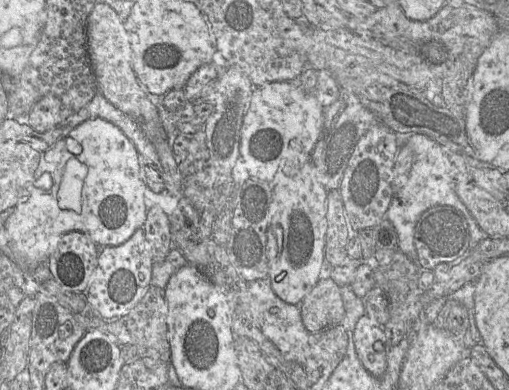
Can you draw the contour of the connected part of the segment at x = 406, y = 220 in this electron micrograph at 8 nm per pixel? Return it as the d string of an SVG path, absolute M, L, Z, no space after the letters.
M396 134L396 135L398 135L399 148L403 143L405 143L411 148L414 154L414 161L409 173L408 180L406 184L397 193L394 194L385 216L385 218L387 218L393 224L396 230L398 237L398 250L404 253L413 262L416 262L418 264L417 253L414 246L415 226L420 216L426 210L435 206L451 206L459 210L466 219L468 224L470 246L472 247L473 245L477 245L486 236L486 234L478 226L474 217L471 215L469 210L466 208L464 203L460 200L460 198L456 194L455 180L451 176L451 169L449 163L449 154L451 152L448 152L448 150L442 147L439 143L437 143L436 141L432 140L431 138L423 134Z

